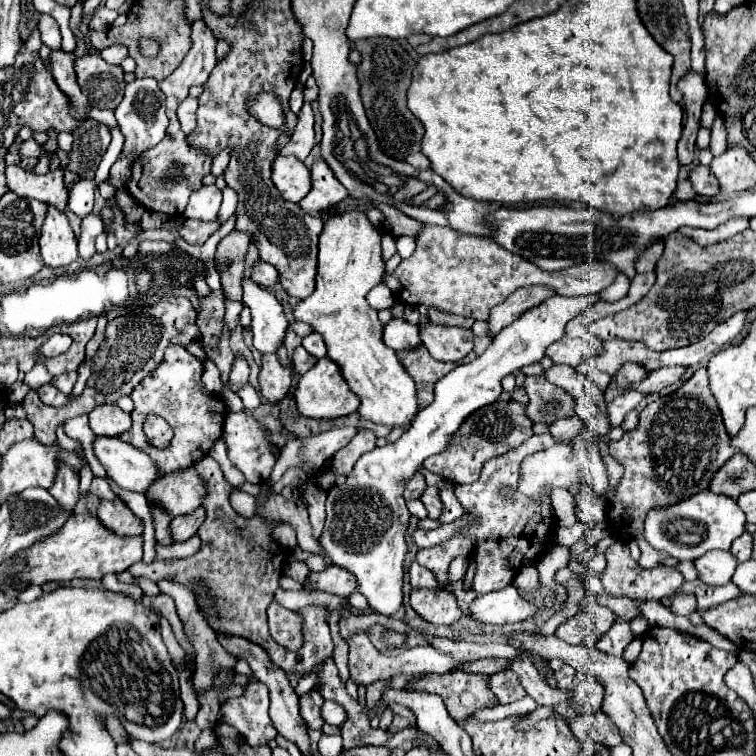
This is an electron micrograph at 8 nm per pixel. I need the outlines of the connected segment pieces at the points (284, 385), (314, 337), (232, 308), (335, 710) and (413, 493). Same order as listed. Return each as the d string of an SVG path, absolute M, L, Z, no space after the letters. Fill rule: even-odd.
M264 354L262 356L262 370L258 374L260 380L260 392L268 400L282 400L290 388L290 368L282 366L280 358L276 354Z
M312 332L306 338L302 338L302 346L316 358L326 356L326 344L324 344L324 340L322 340L322 336L318 332Z
M226 300L226 326L230 330L230 334L234 332L234 328L238 326L238 314L242 310L242 304L240 302L232 302L232 300Z
M326 700L322 704L322 718L326 724L342 724L344 722L344 708L340 708L340 704L332 704L330 700Z
M416 472L404 486L404 498L406 500L414 500L414 498L420 498L422 492L426 490L426 482L424 482L424 476L420 472Z

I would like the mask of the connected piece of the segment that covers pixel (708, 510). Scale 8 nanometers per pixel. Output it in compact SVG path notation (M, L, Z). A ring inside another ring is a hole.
M704 490L676 504L652 508L644 518L642 536L652 548L666 552L672 558L696 560L710 550L728 550L730 544L744 534L744 524L746 516L732 498Z

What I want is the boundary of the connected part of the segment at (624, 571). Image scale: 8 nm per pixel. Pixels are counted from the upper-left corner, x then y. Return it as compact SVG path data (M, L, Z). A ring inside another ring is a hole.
M616 540L606 550L606 570L602 574L602 586L612 596L628 596L634 600L660 600L664 596L672 596L680 584L684 582L684 576L676 568L666 566L654 566L654 568L642 568L636 560L630 556L630 548L624 540Z

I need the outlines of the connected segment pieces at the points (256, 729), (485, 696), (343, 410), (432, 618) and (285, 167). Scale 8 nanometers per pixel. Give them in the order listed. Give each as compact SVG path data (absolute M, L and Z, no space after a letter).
M250 680L246 692L228 700L218 714L218 724L228 724L250 744L262 746L278 736L268 716L268 688L258 680Z
M452 672L448 676L422 676L412 680L406 690L430 692L444 698L444 704L454 720L466 718L472 712L488 706L496 706L498 698L488 688L490 676Z
M328 358L318 360L318 364L312 370L300 376L300 382L294 390L294 402L296 402L296 412L300 416L316 418L316 420L336 420L356 412L360 406L360 400L356 400L356 394L344 384L344 378L340 376L340 368L332 364L332 360Z
M412 588L412 608L420 618L430 624L450 626L456 622L462 612L456 604L456 598L448 590L432 590L432 588Z
M278 156L272 166L272 180L284 200L300 202L310 192L310 170L294 156Z

